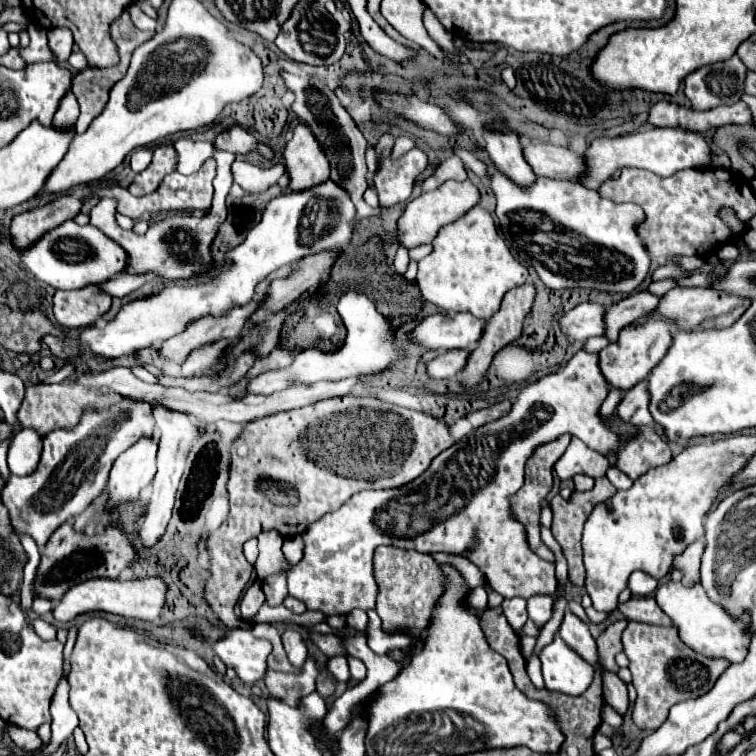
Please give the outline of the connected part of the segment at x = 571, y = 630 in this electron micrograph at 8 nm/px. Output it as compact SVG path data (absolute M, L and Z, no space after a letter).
M566 611L558 633L576 653L580 653L580 657L584 657L590 665L596 665L596 641L592 639L588 625L580 617Z

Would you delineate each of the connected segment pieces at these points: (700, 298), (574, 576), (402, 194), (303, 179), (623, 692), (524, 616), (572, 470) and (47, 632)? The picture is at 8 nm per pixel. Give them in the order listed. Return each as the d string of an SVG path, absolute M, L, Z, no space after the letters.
M676 287L664 295L660 301L660 309L656 313L664 313L666 317L676 317L676 329L696 329L696 327L728 327L732 325L752 303L752 299L730 295L716 289L702 287Z
M600 477L598 483L594 485L592 491L586 491L586 493L580 493L580 491L574 491L572 499L568 503L562 503L560 507L556 507L556 517L554 517L554 523L552 523L552 533L556 537L556 541L560 543L566 559L568 559L568 579L582 587L584 585L584 579L586 579L586 569L584 569L584 561L582 561L582 545L580 545L580 537L582 537L582 529L584 529L584 523L588 519L588 515L592 513L592 509L610 499L612 495L616 493L616 487L606 479L606 477Z
M412 149L406 155L392 159L386 157L380 161L380 169L374 177L376 191L380 197L380 207L392 207L410 197L414 179L428 165L428 157L422 149Z
M306 123L296 125L294 137L284 147L284 159L290 173L290 189L306 189L330 177L330 161L324 147Z
M616 675L616 677L604 677L604 701L618 711L620 715L626 715L630 701L628 701L628 689L626 683Z
M512 597L512 599L504 599L502 603L502 609L504 609L504 615L508 619L508 623L512 625L512 629L522 629L524 623L528 621L528 613L526 613L526 599L522 597Z
M578 437L572 439L566 453L554 463L556 475L560 479L570 479L576 473L584 473L584 475L590 475L594 479L604 475L606 469L610 467L608 459L604 455L600 455L598 451L592 451L586 445L580 445L576 441L578 441Z
M36 617L36 619L32 621L32 625L34 625L36 633L38 633L42 639L56 639L56 627L54 627L52 623Z

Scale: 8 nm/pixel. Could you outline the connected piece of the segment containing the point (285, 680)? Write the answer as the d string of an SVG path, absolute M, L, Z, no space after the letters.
M312 659L306 661L306 667L300 675L280 673L280 671L272 671L272 669L268 669L264 675L264 683L266 683L270 695L280 697L282 701L288 701L288 705L296 705L296 701L300 701L300 697L312 693L314 681L316 681L316 663Z

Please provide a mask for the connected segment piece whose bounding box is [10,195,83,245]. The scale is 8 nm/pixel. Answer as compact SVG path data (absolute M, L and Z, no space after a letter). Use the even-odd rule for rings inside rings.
M62 195L44 207L30 209L18 217L14 217L10 231L16 237L16 245L30 245L36 237L42 237L48 229L74 219L80 213L83 201L71 195Z

